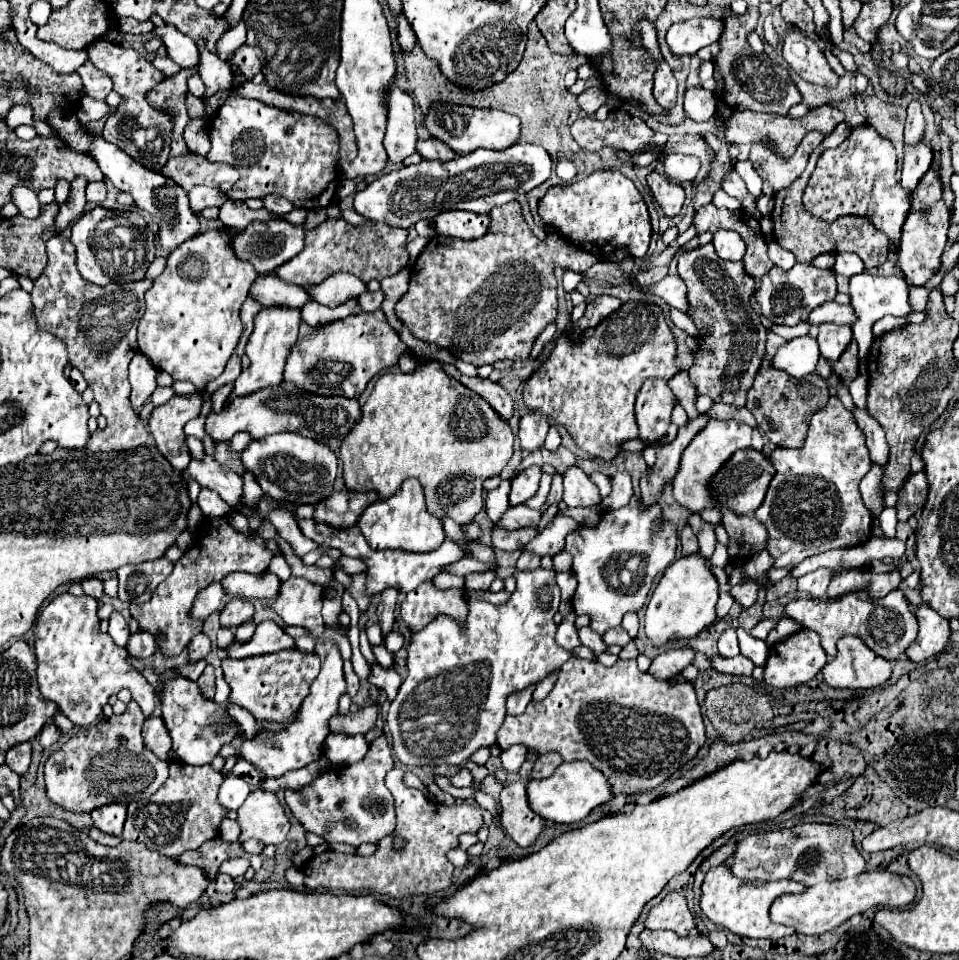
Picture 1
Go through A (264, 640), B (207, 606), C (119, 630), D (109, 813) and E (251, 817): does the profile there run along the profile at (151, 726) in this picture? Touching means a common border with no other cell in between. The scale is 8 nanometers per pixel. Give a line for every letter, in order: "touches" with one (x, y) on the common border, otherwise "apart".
A: apart
B: apart
C: apart
D: apart
E: apart

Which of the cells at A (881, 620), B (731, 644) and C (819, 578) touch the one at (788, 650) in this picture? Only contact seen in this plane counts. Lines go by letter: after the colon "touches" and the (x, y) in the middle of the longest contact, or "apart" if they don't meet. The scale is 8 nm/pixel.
A: touches (820, 640)
B: apart
C: apart

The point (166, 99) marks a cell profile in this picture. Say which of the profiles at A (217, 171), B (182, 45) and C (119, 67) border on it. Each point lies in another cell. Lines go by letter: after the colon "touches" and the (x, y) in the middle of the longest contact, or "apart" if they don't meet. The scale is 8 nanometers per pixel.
A: touches (179, 155)
B: touches (188, 68)
C: touches (161, 111)

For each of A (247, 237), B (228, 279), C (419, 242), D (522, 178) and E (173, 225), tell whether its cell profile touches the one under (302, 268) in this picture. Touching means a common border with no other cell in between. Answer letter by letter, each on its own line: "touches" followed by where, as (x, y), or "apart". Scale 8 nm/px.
A: touches (295, 255)
B: apart
C: touches (406, 251)
D: touches (388, 224)
E: apart

